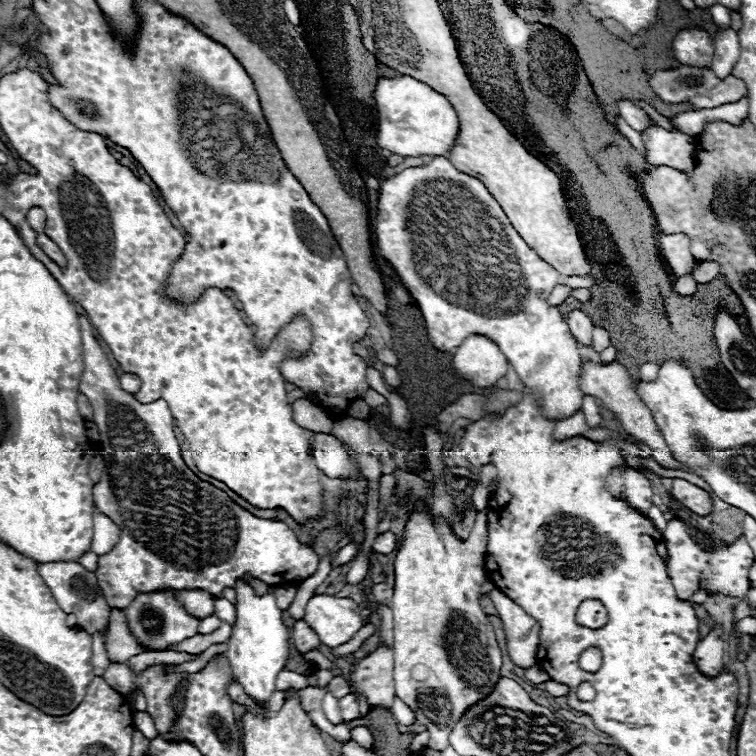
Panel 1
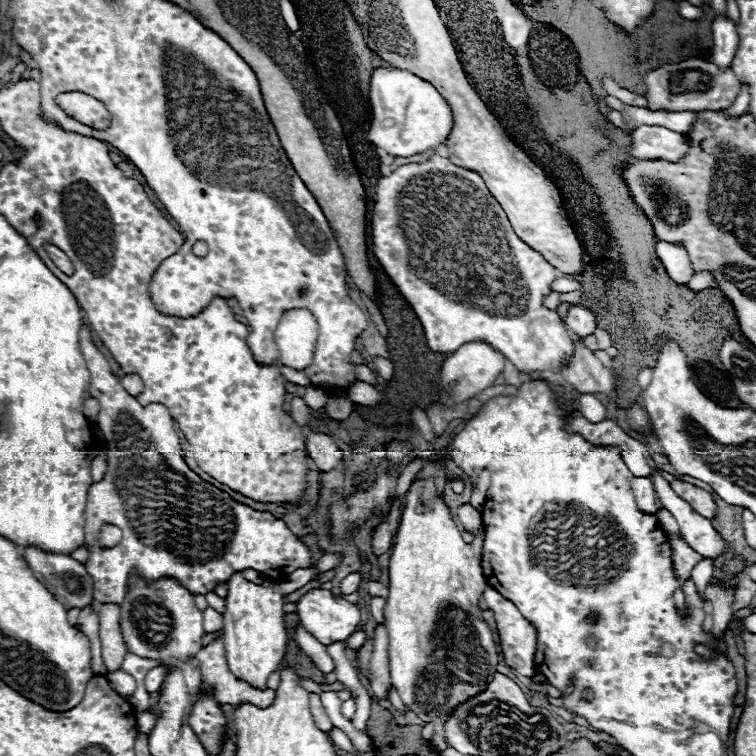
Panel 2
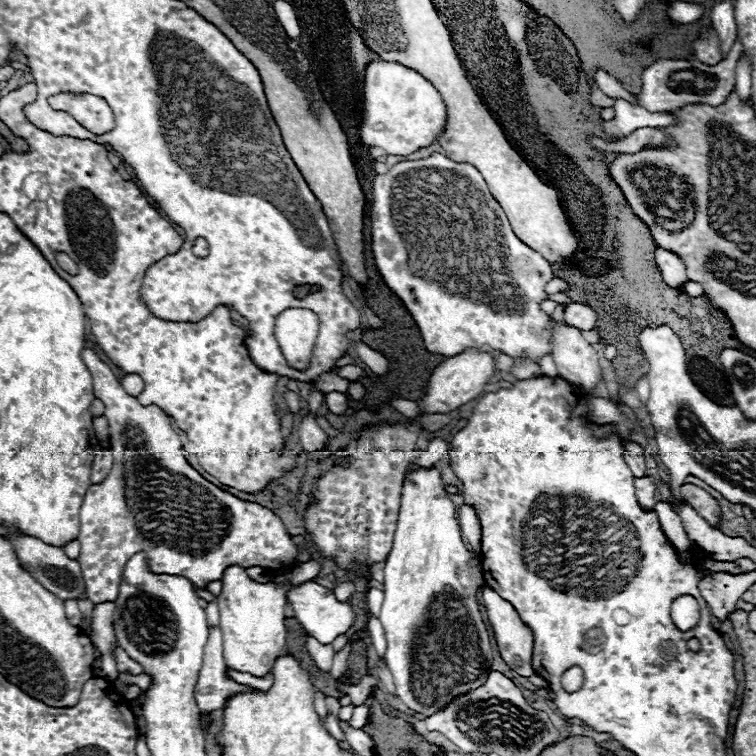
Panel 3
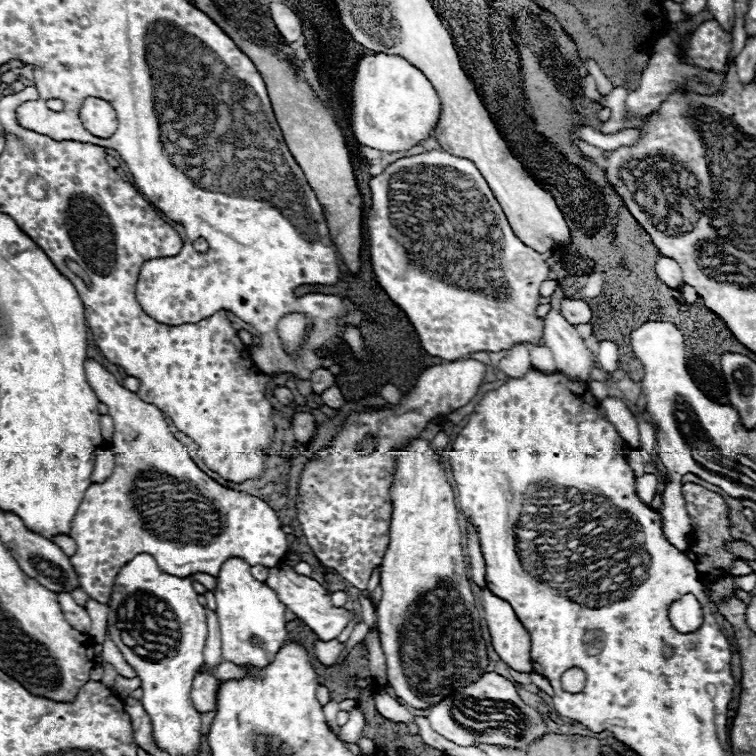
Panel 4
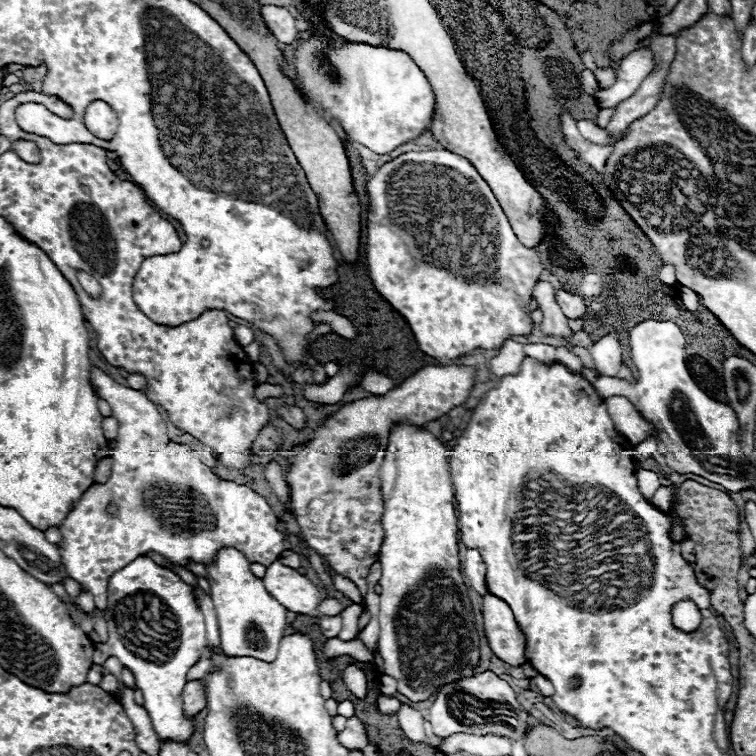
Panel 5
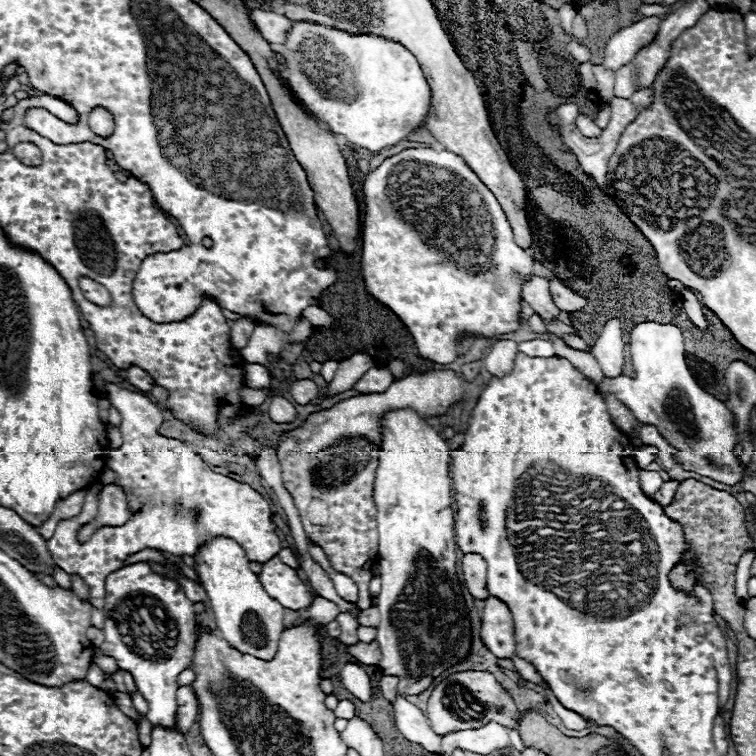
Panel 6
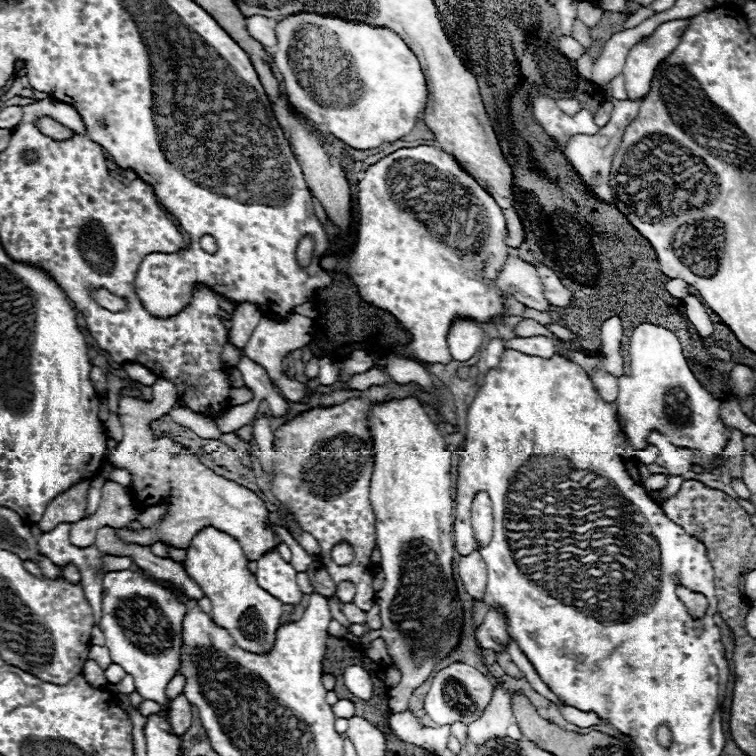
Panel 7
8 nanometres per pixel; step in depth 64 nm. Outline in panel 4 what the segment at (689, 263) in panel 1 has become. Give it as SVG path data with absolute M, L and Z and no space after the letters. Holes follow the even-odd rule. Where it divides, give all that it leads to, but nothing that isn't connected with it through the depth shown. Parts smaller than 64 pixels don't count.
M660 256L660 260L656 262L656 274L670 288L680 288L684 284L682 282L682 270L672 258Z

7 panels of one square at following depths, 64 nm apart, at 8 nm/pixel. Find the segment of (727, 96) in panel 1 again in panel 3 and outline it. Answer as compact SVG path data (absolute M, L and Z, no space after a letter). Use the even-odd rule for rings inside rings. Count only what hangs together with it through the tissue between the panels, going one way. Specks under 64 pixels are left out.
M736 38L724 62L716 66L706 66L698 60L692 60L692 62L672 60L672 58L656 60L642 74L642 92L636 94L636 106L642 106L650 112L666 112L666 110L676 110L678 106L688 104L688 102L708 102L714 106L724 102L730 90L734 88L734 68L742 50L744 46L740 38Z

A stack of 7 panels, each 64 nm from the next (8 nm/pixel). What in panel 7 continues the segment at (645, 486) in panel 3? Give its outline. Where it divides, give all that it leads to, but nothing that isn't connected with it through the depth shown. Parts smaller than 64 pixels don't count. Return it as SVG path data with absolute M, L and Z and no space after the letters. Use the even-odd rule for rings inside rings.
M652 474L650 480L644 482L644 488L646 488L646 490L660 490L660 488L664 488L666 484L668 484L668 476L666 476L666 474Z

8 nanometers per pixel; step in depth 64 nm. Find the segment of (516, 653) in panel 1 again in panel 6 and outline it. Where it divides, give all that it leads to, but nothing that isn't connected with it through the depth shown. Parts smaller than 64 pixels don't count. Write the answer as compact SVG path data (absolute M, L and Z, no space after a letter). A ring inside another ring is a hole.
M498 598L486 600L480 636L484 646L498 658L512 658L512 654L516 652L512 614L508 606L504 606L504 602L500 602Z

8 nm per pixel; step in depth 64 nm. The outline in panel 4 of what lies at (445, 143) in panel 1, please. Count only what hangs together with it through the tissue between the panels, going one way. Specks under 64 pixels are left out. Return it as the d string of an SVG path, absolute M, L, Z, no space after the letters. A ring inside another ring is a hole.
M362 52L346 96L346 116L354 138L362 146L380 152L398 152L420 144L434 132L440 116L440 98L428 78L406 58L384 52Z

